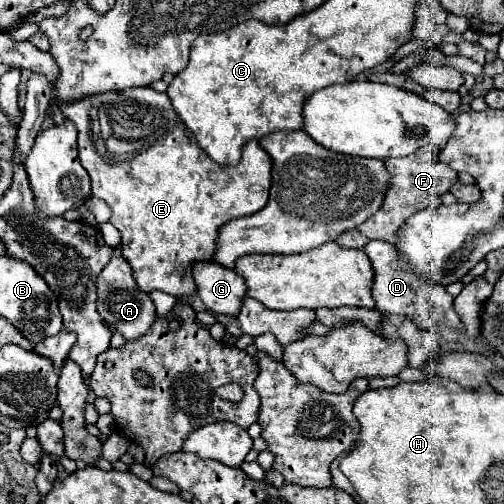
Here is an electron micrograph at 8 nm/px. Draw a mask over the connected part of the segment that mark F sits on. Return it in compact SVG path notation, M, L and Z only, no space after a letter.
M421 147L419 151L401 157L401 159L385 159L385 169L389 173L389 185L387 195L379 207L379 211L367 219L367 223L361 223L357 227L359 233L363 233L367 239L387 239L391 243L397 243L397 231L399 227L415 213L439 205L439 197L447 193L457 183L457 171L443 165L437 159L439 149L437 147Z

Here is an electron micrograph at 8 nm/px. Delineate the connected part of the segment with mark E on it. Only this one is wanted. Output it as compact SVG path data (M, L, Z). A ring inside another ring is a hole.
M131 87L121 93L99 93L73 103L59 103L59 107L65 117L71 119L79 129L79 159L91 177L91 195L103 199L111 207L109 221L121 233L123 257L131 265L133 277L141 291L149 293L157 289L177 299L193 293L195 289L189 279L185 279L183 285L183 269L187 277L195 261L211 261L219 227L231 219L257 213L265 207L269 199L273 163L265 149L259 145L259 141L253 139L245 143L241 159L233 167L213 163L213 159L209 159L209 155L197 145L197 139L187 131L185 123L173 111L167 93L157 93L151 87ZM99 115L107 115L111 125L117 123L119 127L123 127L123 139L141 141L143 151L139 151L137 157L129 159L127 163L111 163L111 151L95 151L95 143L91 143L91 123L95 123Z

